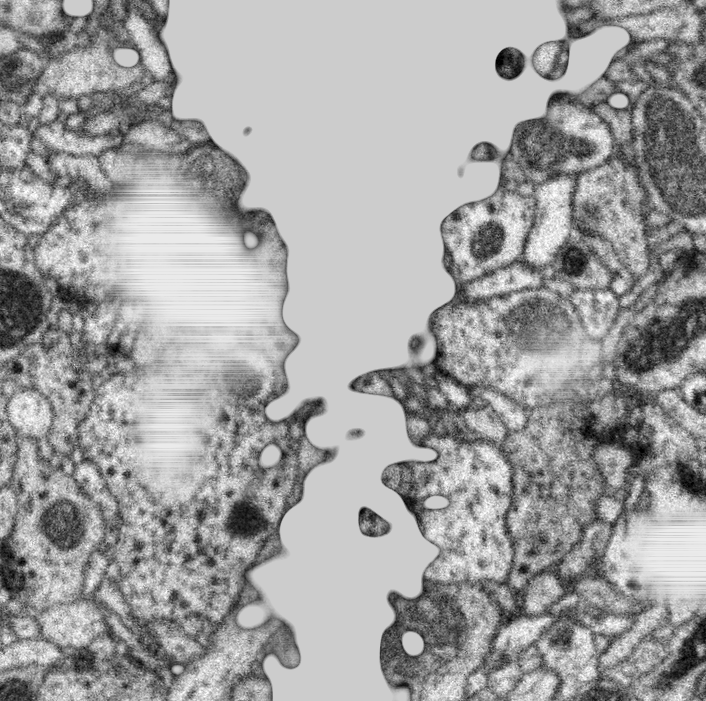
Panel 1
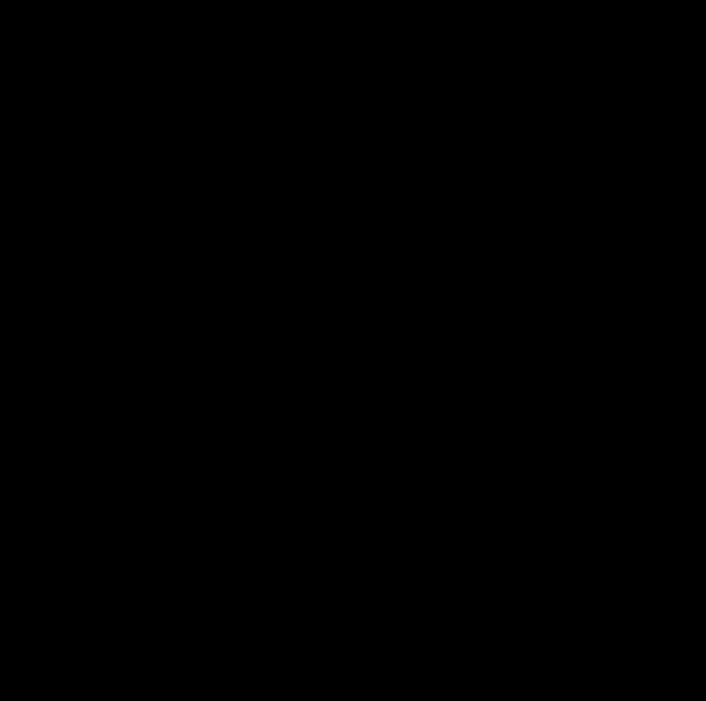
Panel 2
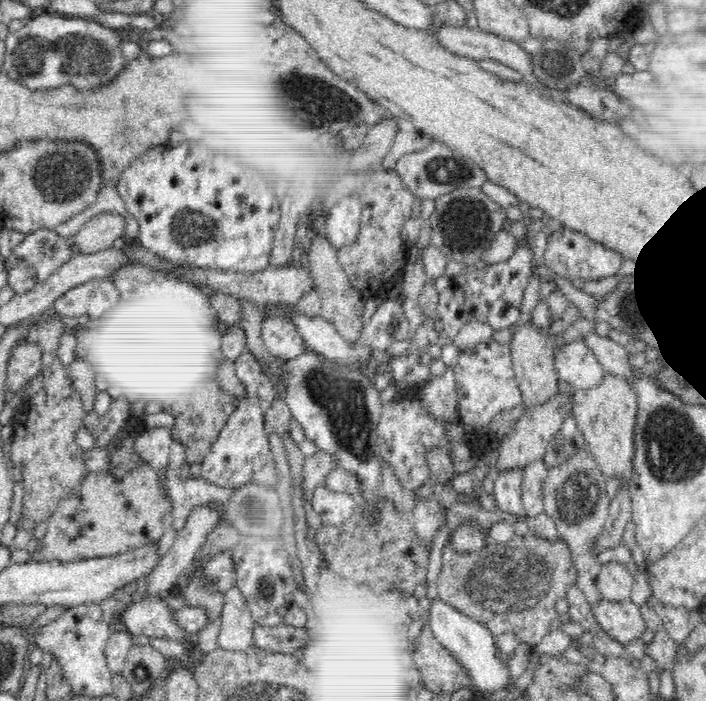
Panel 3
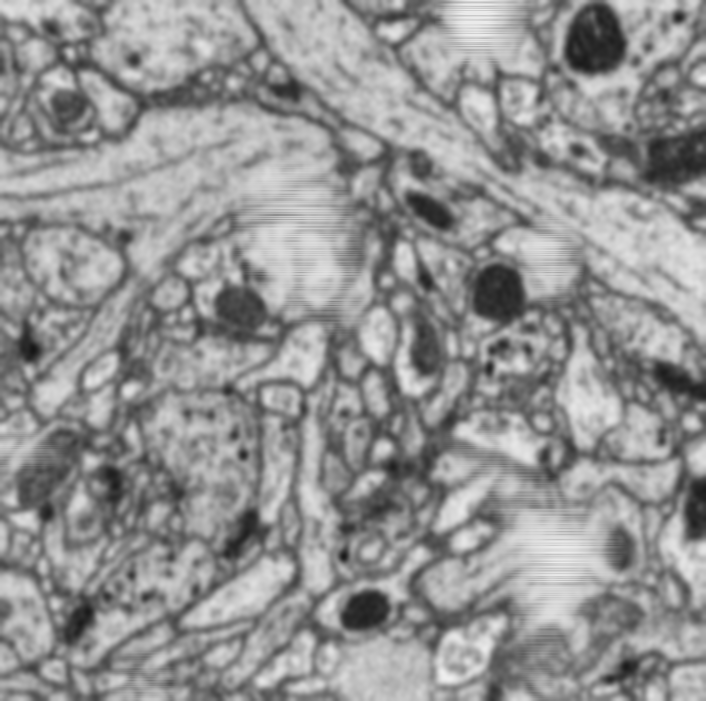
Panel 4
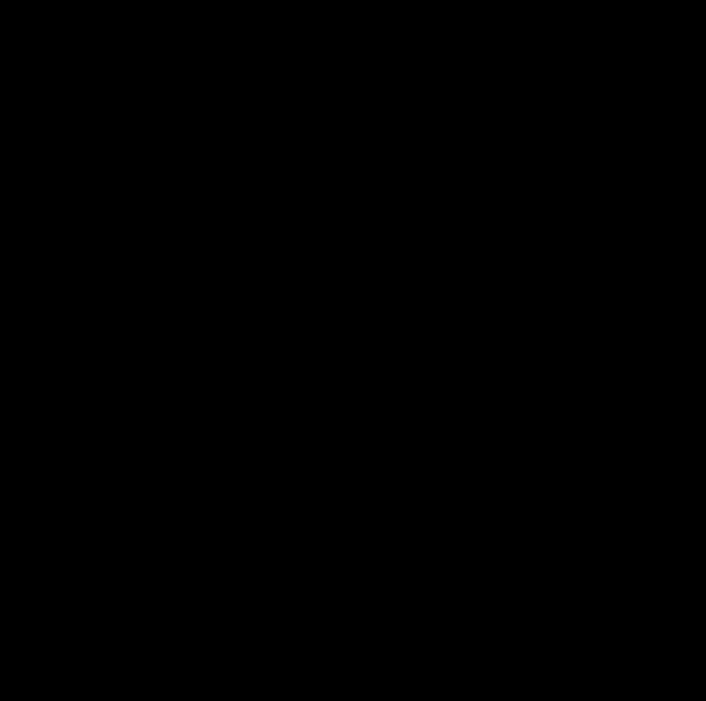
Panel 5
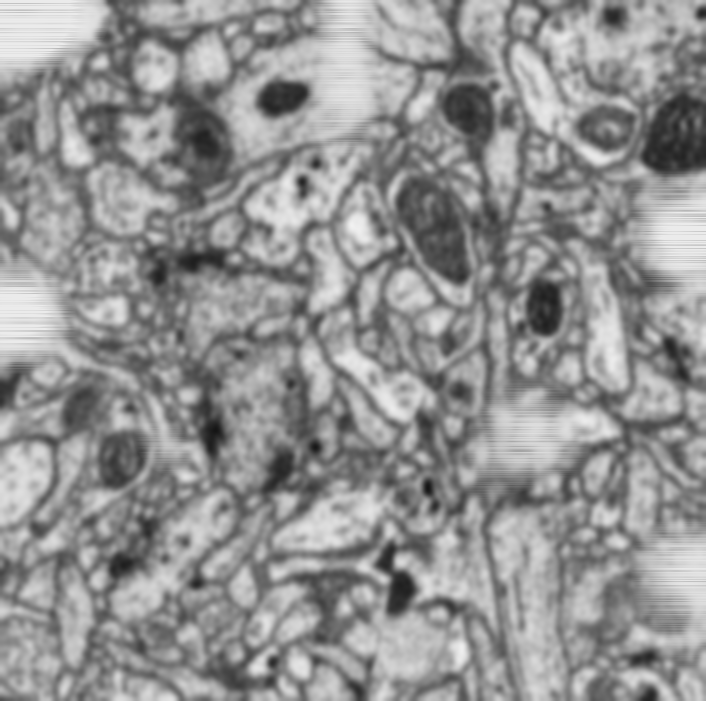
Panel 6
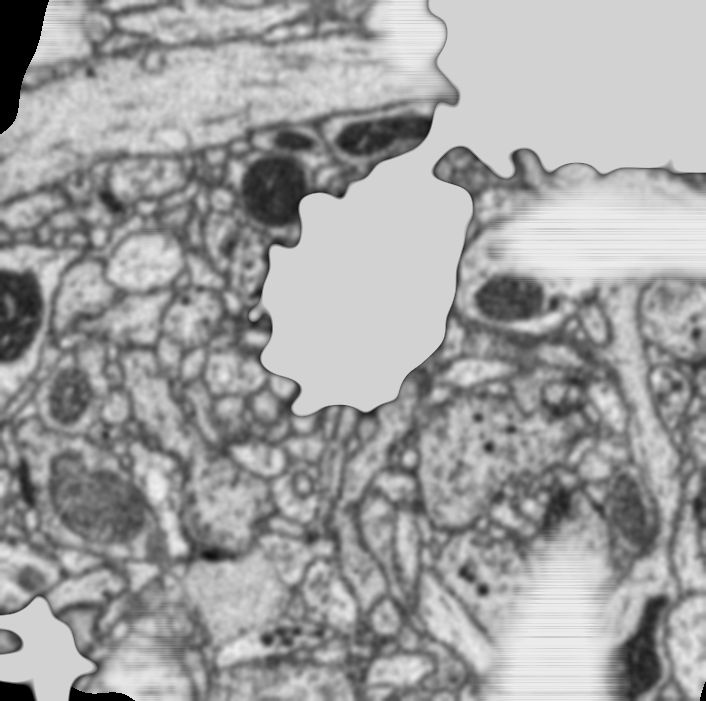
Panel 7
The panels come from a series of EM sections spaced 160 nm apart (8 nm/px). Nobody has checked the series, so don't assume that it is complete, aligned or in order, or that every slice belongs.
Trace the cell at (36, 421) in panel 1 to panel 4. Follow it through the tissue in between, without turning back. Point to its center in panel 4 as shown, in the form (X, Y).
(583, 391)

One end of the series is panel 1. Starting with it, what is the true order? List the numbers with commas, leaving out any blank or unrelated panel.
1, 3, 7, 4, 6

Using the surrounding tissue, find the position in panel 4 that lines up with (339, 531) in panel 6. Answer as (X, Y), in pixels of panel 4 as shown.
(305, 588)

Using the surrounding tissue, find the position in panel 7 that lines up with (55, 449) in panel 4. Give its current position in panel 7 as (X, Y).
(630, 499)

